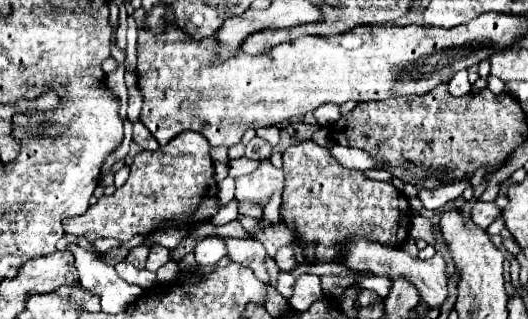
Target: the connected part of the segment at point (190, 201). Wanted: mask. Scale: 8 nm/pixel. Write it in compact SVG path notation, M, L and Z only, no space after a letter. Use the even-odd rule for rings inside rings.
M191 130L175 136L173 140L169 140L165 146L159 146L159 150L155 152L141 152L133 158L131 162L131 172L127 182L115 190L113 196L103 196L99 198L99 202L95 206L89 206L89 210L81 216L73 216L63 220L63 228L67 234L73 236L85 236L89 242L101 236L107 238L117 238L121 242L131 240L133 236L141 234L151 234L157 230L169 230L169 228L189 228L191 224L201 224L211 220L219 208L219 188L217 188L217 180L215 180L215 170L213 170L213 160L209 156L211 146L207 144L207 140Z

